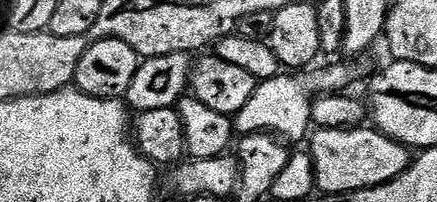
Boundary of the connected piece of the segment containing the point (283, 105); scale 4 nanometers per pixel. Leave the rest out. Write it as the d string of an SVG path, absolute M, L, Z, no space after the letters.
M332 62L329 68L300 70L295 74L281 74L261 80L256 85L254 94L250 94L250 102L242 106L234 117L234 128L240 136L249 136L255 132L270 132L285 141L300 140L309 135L313 127L312 106L314 98L325 94L340 94L352 84L352 68L348 64Z

